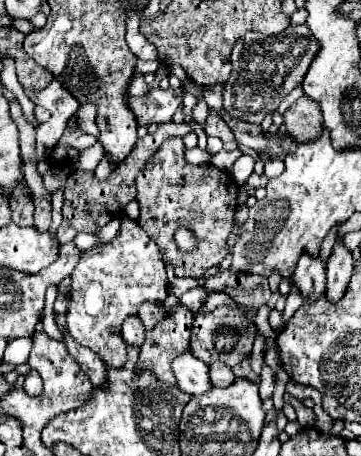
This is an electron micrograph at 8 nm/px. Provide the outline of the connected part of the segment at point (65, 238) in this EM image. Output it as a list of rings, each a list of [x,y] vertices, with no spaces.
[[[62,220],[60,228],[58,228],[58,240],[60,240],[60,244],[66,244],[66,242],[74,240],[74,236],[76,236],[76,230],[70,226],[70,222]]]

